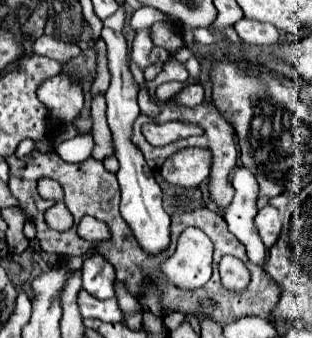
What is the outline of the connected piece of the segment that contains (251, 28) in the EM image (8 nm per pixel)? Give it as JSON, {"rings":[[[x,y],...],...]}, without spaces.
{"rings":[[[241,19],[233,27],[235,27],[237,35],[249,45],[265,47],[265,45],[275,45],[279,41],[279,31],[269,23],[261,23],[261,21],[253,21],[253,19]]]}

